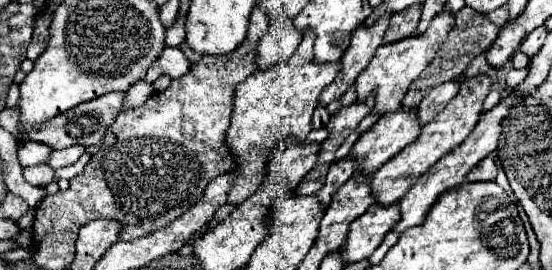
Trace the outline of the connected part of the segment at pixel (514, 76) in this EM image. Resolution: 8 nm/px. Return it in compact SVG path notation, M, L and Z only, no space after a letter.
M529 65L527 67L523 67L523 69L509 69L509 73L507 73L507 85L509 87L515 87L515 85L519 85L525 77L527 77L527 71L529 71Z

